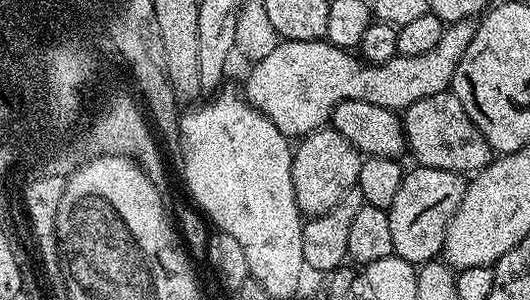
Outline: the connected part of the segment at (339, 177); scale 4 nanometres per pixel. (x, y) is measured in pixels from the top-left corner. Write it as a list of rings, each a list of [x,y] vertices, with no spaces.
[[[331,129],[313,131],[299,140],[292,156],[292,180],[296,203],[305,216],[321,215],[329,211],[339,199],[356,186],[362,156],[346,137]]]

